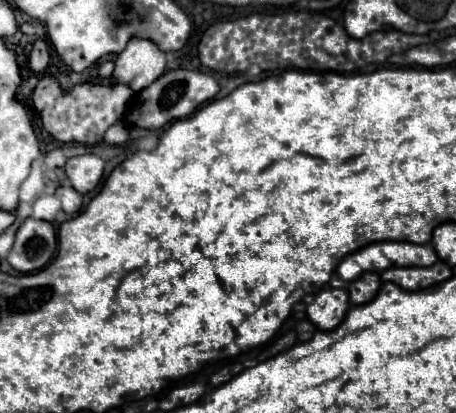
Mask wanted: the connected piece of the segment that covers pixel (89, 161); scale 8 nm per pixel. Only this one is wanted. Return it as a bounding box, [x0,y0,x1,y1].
[66,154,104,194]

